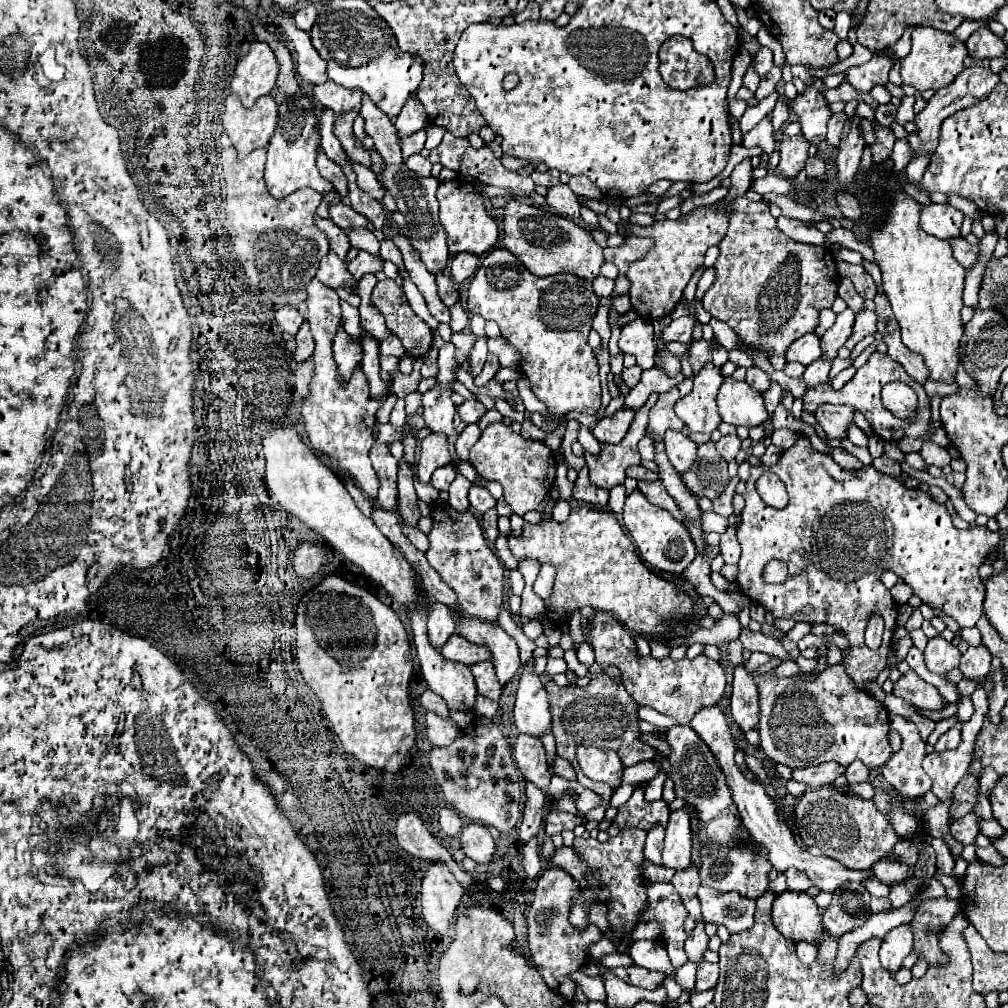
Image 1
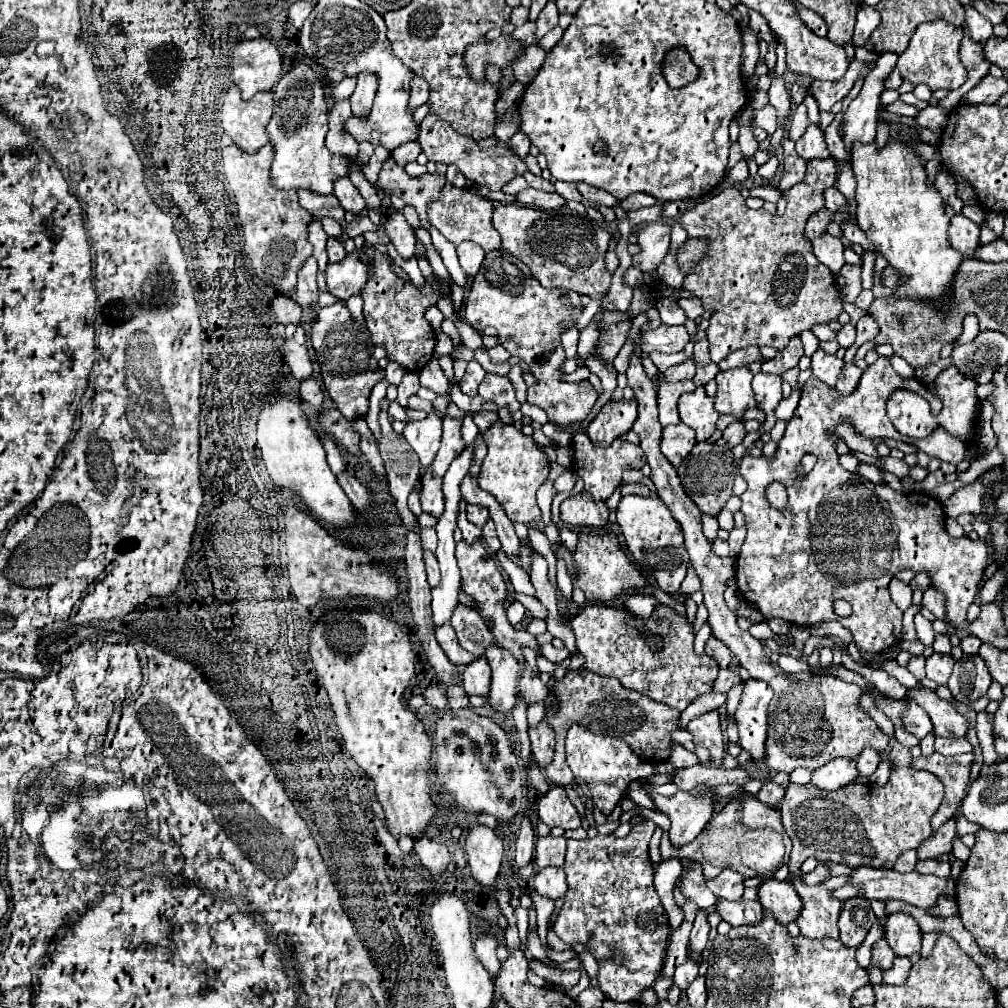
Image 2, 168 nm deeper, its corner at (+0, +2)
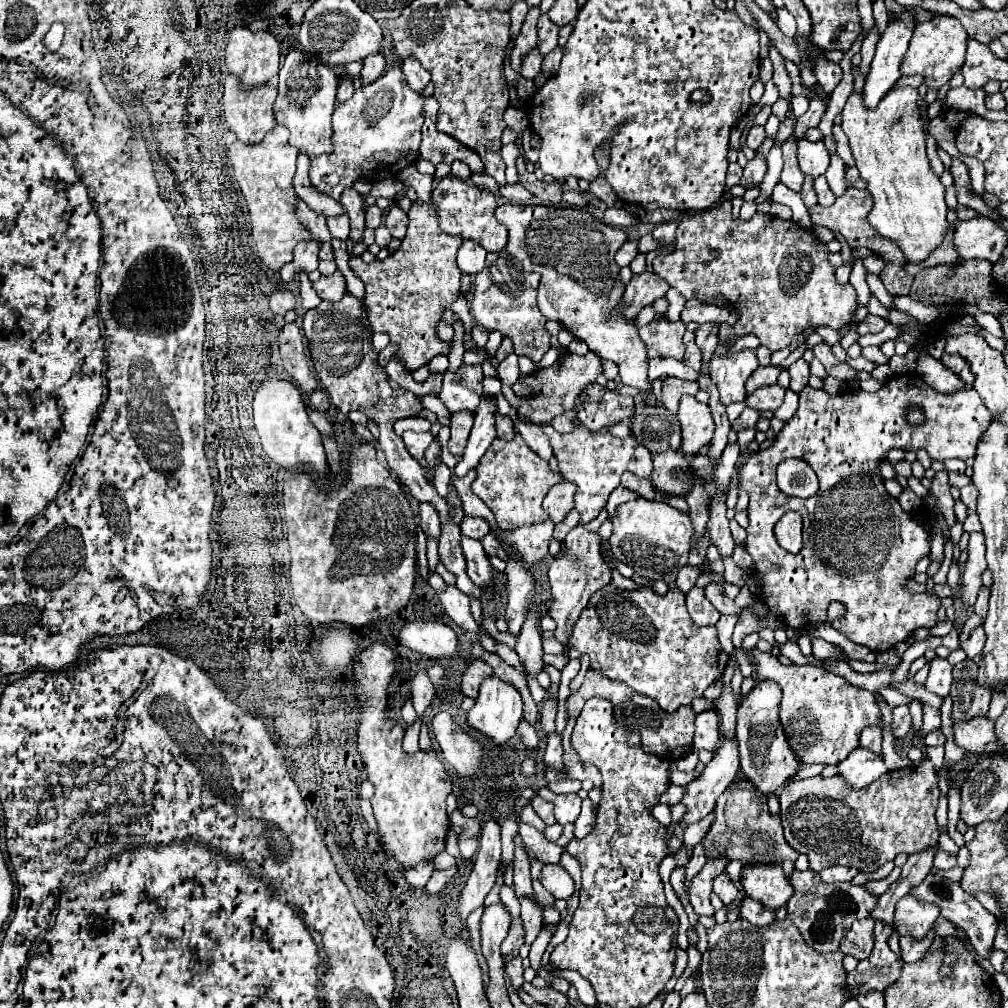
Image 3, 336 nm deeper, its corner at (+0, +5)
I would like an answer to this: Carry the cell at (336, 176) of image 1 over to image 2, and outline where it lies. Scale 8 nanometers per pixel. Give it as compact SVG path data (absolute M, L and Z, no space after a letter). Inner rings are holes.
M348 177L336 179L334 195L338 197L340 205L342 205L346 211L354 213L354 215L358 215L358 213L362 213L362 211L366 209L364 197L358 193L358 189L352 185L352 181L348 181Z

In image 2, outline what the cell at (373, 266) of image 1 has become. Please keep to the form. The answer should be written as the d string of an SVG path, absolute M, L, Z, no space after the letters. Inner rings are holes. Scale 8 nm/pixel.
M352 251L348 253L340 263L328 265L326 269L326 285L328 293L334 297L348 301L350 295L358 295L362 285L366 283L368 277L368 267L358 259L358 253Z

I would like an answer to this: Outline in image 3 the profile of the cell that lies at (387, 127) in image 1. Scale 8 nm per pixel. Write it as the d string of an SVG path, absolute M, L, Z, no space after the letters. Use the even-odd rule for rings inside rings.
M372 54L372 56L364 58L360 80L368 82L368 84L374 82L374 80L378 80L384 74L384 66L386 66L386 60L384 60L382 54Z

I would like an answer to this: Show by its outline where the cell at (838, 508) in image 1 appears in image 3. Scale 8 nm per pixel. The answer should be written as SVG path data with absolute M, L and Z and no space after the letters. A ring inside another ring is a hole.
M918 374L892 376L892 378L888 378L888 380L882 384L882 388L876 390L876 392L846 390L846 392L840 392L840 394L836 394L836 396L830 396L830 394L826 394L824 390L816 390L816 388L812 388L812 386L806 386L806 388L800 392L800 408L798 408L798 412L796 412L796 414L792 416L792 420L788 420L788 422L784 424L784 428L778 432L776 442L774 442L770 448L766 448L766 450L760 450L760 452L756 452L756 454L750 454L748 460L746 460L746 464L740 466L740 488L750 496L750 502L748 502L748 518L750 518L750 524L748 524L748 528L746 528L748 538L746 538L746 544L744 544L744 546L746 546L746 552L748 552L748 554L752 556L752 560L754 560L754 572L752 572L752 580L754 580L754 588L756 588L754 594L770 608L772 614L776 614L786 626L796 628L796 630L800 630L800 626L804 626L806 622L810 622L810 624L826 622L826 608L828 608L828 604L830 604L832 600L838 600L838 602L842 602L842 604L848 608L848 612L846 612L844 618L834 620L832 626L834 626L836 630L840 630L842 634L846 634L852 642L858 642L858 644L862 644L862 646L868 646L872 652L884 652L884 650L894 648L898 642L904 642L904 640L908 638L908 594L904 592L902 586L906 584L906 580L908 580L910 576L914 576L914 566L916 566L916 562L918 562L922 556L928 556L928 554L930 554L930 542L932 542L932 538L930 538L930 532L926 532L926 528L924 528L926 516L924 516L922 512L904 512L902 506L898 504L898 500L892 498L892 496L884 490L884 480L882 480L882 476L880 476L879 465L883 459L886 458L886 452L888 452L890 448L900 448L914 452L917 452L918 448L926 448L930 458L940 462L951 458L966 460L966 458L974 456L976 446L978 446L978 440L980 440L980 436L984 434L984 430L988 430L990 420L992 420L992 414L988 414L988 408L984 406L984 400L980 398L980 394L978 394L974 388L970 388L970 390L960 390L960 392L948 396L948 394L940 394L940 392L932 390ZM910 404L920 404L920 406L924 408L924 412L926 412L926 424L922 424L922 426L918 426L918 428L912 428L912 426L906 422L904 410L906 410ZM786 458L802 458L802 460L806 460L806 462L814 468L814 472L818 474L818 480L820 480L820 490L816 492L816 496L806 498L806 500L802 500L802 498L790 498L790 496L786 496L786 494L776 486L776 466L778 466L782 460L786 460ZM788 510L798 512L798 514L802 516L802 520L804 520L804 546L802 546L802 550L800 550L798 554L786 552L786 550L778 544L776 534L774 534L774 524L776 524L776 522L782 518L782 514L788 512Z

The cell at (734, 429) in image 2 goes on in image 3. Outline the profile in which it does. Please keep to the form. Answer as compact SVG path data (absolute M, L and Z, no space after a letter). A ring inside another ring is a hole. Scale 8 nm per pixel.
M746 408L746 410L736 418L736 422L732 424L732 430L734 430L734 432L740 432L742 428L752 428L752 426L758 422L758 418L760 418L760 412L758 412L758 410Z

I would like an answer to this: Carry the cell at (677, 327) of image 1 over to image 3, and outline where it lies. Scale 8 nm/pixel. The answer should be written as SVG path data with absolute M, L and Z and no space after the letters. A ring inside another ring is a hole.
M665 316L660 320L654 319L651 324L640 330L640 338L646 344L650 358L672 356L676 360L682 360L684 356L682 336L684 336L684 322L681 320L668 322Z

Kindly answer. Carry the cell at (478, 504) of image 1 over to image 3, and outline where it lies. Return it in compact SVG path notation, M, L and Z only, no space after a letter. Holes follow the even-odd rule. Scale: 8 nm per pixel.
M466 516L464 522L460 524L460 528L462 528L462 534L464 536L476 538L476 540L480 540L484 534L490 532L488 520L484 520L484 518L472 518L472 516Z

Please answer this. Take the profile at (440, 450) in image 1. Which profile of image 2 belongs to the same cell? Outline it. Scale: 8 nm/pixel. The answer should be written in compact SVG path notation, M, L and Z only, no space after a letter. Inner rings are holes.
M444 417L442 421L442 443L440 443L440 451L436 455L436 459L432 461L432 471L436 473L436 477L442 477L448 471L448 465L462 453L464 449L464 439L462 439L462 419L454 419L454 417Z

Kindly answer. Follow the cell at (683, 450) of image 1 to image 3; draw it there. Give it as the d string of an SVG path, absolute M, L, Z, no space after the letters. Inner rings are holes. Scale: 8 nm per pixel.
M650 402L650 406L634 414L632 432L638 442L644 442L644 446L648 446L648 450L654 454L678 450L682 444L678 418L674 414L668 414L668 410L660 406L660 402Z

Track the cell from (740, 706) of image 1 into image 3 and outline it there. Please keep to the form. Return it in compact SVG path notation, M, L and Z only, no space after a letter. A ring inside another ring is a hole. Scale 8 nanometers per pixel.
M770 680L758 682L750 694L746 694L738 704L738 720L736 720L736 740L740 748L740 768L754 782L754 786L768 794L776 794L780 786L800 768L796 766L796 758L792 758L792 750L788 750L788 742L784 738L784 730L778 720L780 706L780 686Z

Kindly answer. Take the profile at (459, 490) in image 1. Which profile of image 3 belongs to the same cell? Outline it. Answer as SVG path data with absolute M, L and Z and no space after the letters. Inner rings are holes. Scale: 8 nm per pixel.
M462 536L462 550L468 562L468 576L472 578L472 582L476 582L480 588L484 588L484 582L494 584L494 572L482 544L476 538Z

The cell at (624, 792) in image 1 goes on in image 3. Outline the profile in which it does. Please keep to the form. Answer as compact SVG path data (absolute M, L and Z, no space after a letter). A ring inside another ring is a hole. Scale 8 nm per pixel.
M724 740L724 744L714 752L714 758L706 764L704 772L686 784L686 794L682 804L686 806L686 814L680 818L682 824L694 824L706 818L714 806L718 796L730 786L740 768L736 740Z

